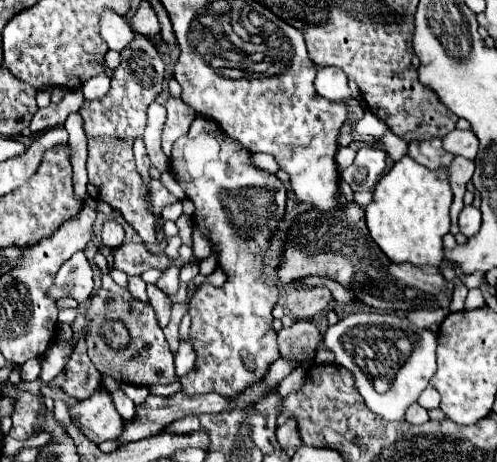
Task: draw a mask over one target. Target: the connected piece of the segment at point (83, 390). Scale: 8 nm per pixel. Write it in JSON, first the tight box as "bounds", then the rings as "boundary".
{"bounds":[62,340,100,400],"boundary":[[[84,340],[76,344],[74,354],[66,364],[64,372],[66,372],[66,384],[62,386],[62,390],[78,400],[88,398],[96,390],[96,386],[100,386],[100,372],[96,370],[96,366],[92,366],[86,354]]]}

